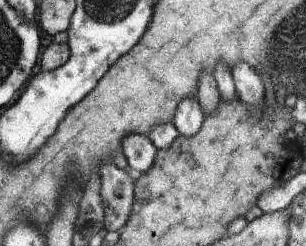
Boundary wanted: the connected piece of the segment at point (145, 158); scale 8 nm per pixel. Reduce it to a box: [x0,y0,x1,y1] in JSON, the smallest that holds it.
[123,134,158,174]

